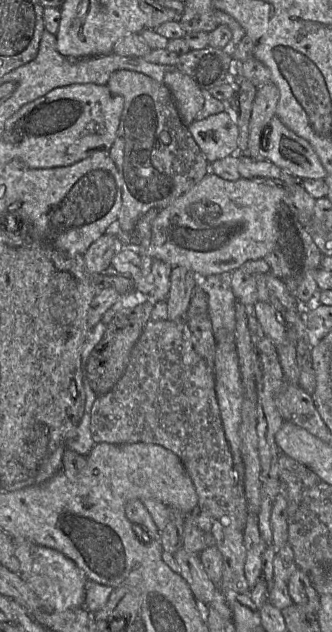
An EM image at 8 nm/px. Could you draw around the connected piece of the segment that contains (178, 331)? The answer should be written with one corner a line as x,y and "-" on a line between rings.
150,319
134,345
127,368
118,383
106,394
98,396
92,406
90,430
95,443
160,445
177,455
191,478
198,495
198,507
209,514
216,547
223,557
222,581
217,585
223,592
249,593
245,575
247,549
244,528
237,523
237,472
226,439
216,395
213,370
196,352
192,332
185,320

